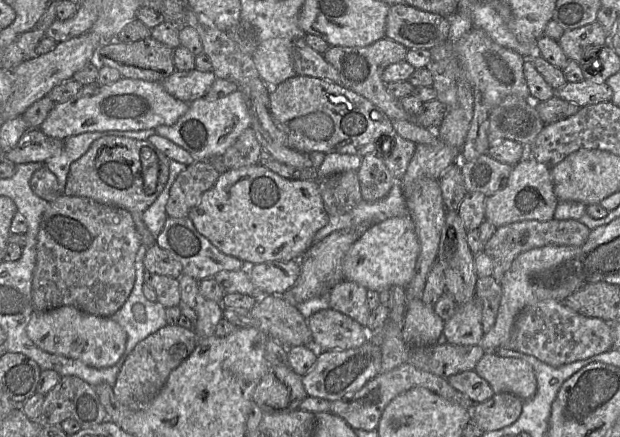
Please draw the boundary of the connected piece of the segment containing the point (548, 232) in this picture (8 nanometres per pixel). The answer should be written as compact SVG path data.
M535 220L515 222L496 228L493 236L483 245L485 252L493 261L493 278L500 281L509 270L515 258L528 250L545 246L582 246L591 230L578 220L557 220L547 222Z

